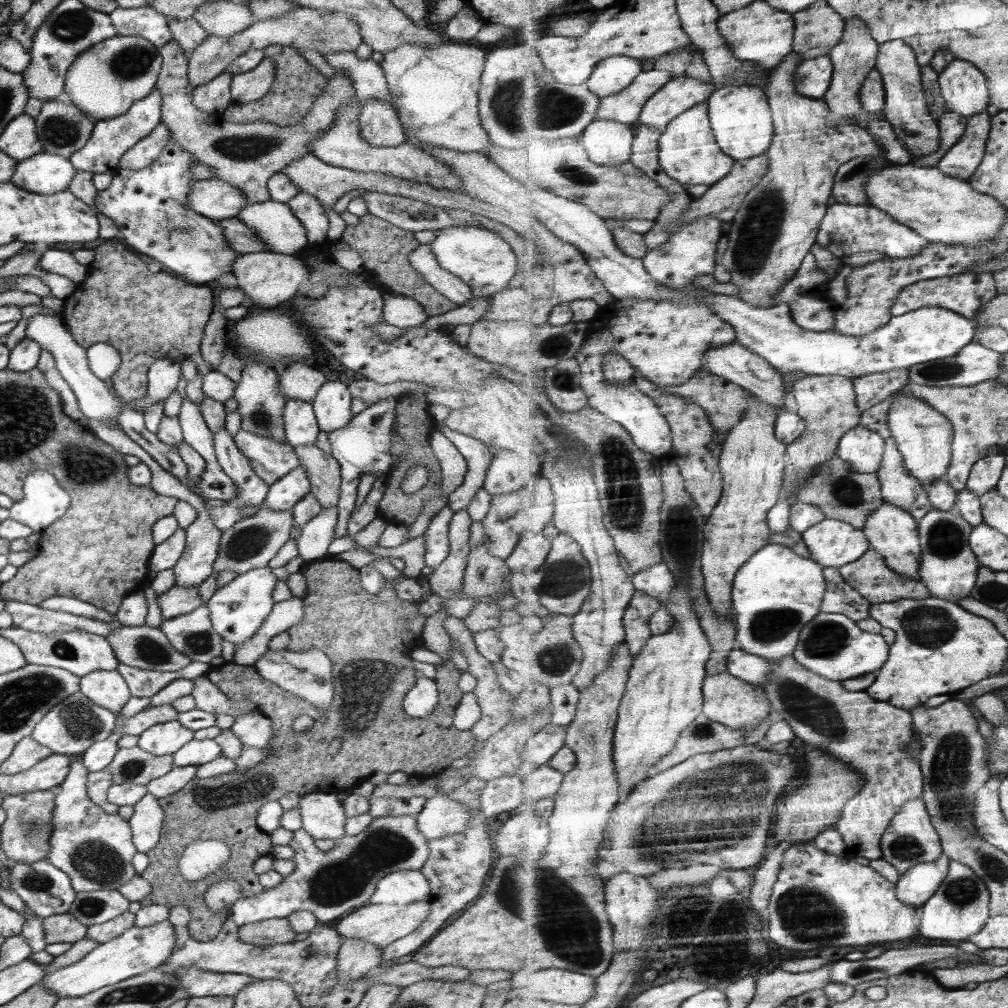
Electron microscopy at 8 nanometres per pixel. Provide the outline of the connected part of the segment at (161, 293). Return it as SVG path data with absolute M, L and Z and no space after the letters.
M119 239L106 240L93 251L94 260L87 266L88 276L81 285L77 285L70 296L63 300L61 318L78 345L84 349L88 349L94 343L104 342L120 352L121 365L112 376L112 387L119 398L124 402L146 398L151 365L158 359L170 358L180 364L186 359L192 359L200 374L214 369L202 359L202 353L200 353L204 327L210 318L214 304L212 291L206 285L188 283L179 276L151 272L147 261L143 262L139 259L137 253Z

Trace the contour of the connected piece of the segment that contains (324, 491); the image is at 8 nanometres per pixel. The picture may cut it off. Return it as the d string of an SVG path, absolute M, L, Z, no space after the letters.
M316 445L294 446L299 467L306 470L310 493L317 497L321 508L337 506L340 494L341 469L332 454L324 454Z

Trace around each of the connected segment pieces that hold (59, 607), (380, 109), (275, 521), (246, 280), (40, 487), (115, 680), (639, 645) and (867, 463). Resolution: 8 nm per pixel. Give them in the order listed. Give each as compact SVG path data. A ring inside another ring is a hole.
M51 596L43 600L39 607L46 610L69 612L69 614L75 616L86 616L90 620L100 620L100 622L114 622L114 620L117 620L111 612L106 612L106 610L102 610L93 604L68 596Z
M371 98L360 104L357 123L360 136L372 146L398 146L407 140L396 109L385 100Z
M260 507L258 512L248 518L243 518L221 534L218 556L213 564L214 573L232 571L244 574L253 568L268 567L270 559L289 541L292 527L291 511Z
M268 251L238 255L232 265L238 286L260 308L271 309L286 303L299 290L298 286L309 278L300 255L276 254Z
M36 470L24 479L22 500L9 508L10 518L41 533L69 507L70 495L48 471Z
M100 670L81 676L79 691L94 704L115 715L119 714L132 695L127 682L117 670Z
M636 590L636 594L634 594L634 598L632 598L625 616L627 642L633 650L635 660L654 636L652 626L650 626L650 619L663 606L664 602L658 597L650 596L650 594L643 590Z
M860 424L844 435L838 455L849 460L858 473L875 474L882 468L886 447L887 440L879 432Z

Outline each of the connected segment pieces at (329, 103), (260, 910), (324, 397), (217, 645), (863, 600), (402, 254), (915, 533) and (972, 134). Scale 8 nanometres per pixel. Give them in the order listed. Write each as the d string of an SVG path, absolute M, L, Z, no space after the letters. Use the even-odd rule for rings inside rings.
M174 39L162 45L159 51L163 61L155 88L162 97L161 122L168 127L171 140L185 148L194 160L209 166L214 171L215 178L239 188L252 204L270 200L267 189L270 176L280 172L291 160L311 153L311 140L320 138L332 126L337 108L346 101L357 100L353 86L343 81L334 82L325 86L323 94L314 103L311 111L294 126L280 127L264 121L236 124L222 120L220 115L202 112L190 101L193 86L187 73L188 55L184 54Z
M414 815L376 818L364 833L357 836L345 834L335 842L332 850L322 852L306 830L295 831L289 845L295 852L293 872L284 877L277 888L266 889L264 893L252 897L240 897L230 907L229 918L241 927L307 910L321 923L328 922L367 905L384 876L399 870L419 871L428 861L430 853L427 839L418 831Z
M340 381L324 383L311 402L320 430L329 433L348 425L352 400L348 385Z
M206 605L199 606L186 615L163 620L159 629L165 634L165 637L170 641L172 647L184 656L189 656L192 661L209 663L213 658L221 656L221 642L223 638L213 629L209 616L209 608Z
M825 567L825 575L829 580L829 590L821 608L822 612L847 614L857 621L872 616L873 602L846 582L839 567Z
M366 213L359 217L358 224L348 224L341 239L349 244L362 257L363 268L377 276L379 284L392 292L402 294L422 305L428 316L444 314L458 306L434 287L427 286L425 278L418 272L409 261L409 254L419 247L418 240L410 230L398 228L387 220L382 220L373 214Z
M884 503L869 518L864 528L870 539L872 547L881 552L886 557L889 567L896 572L921 580L921 563L923 562L923 548L921 545L921 531L919 520L901 506L894 506L890 503Z
M988 111L971 116L964 138L939 162L946 174L968 180L976 174L987 154L993 116Z

